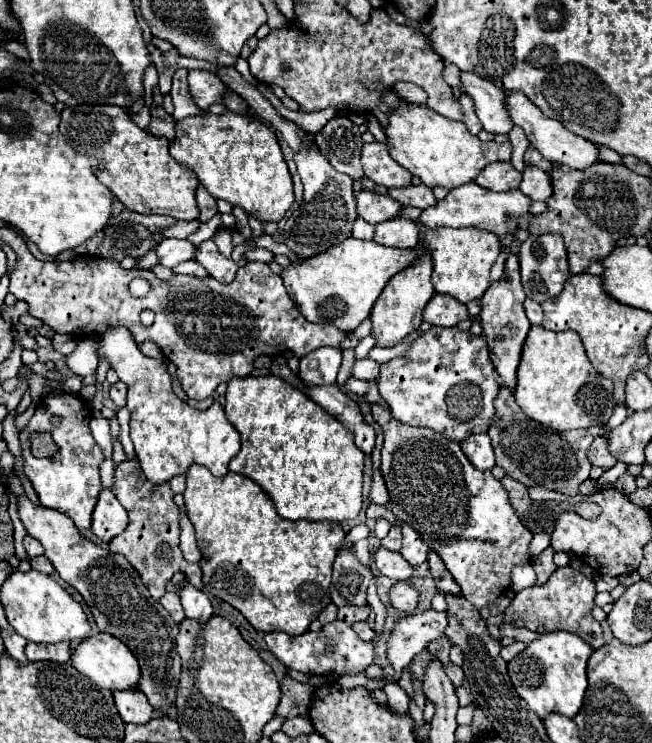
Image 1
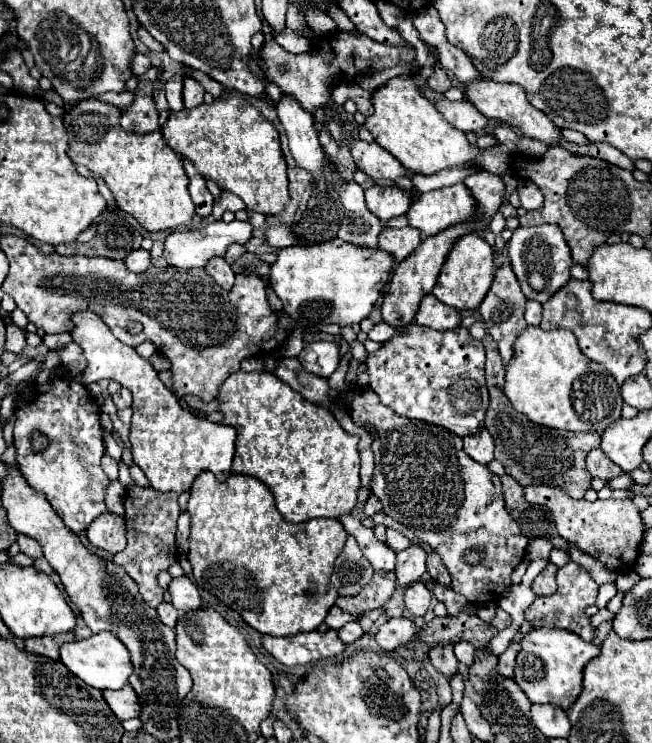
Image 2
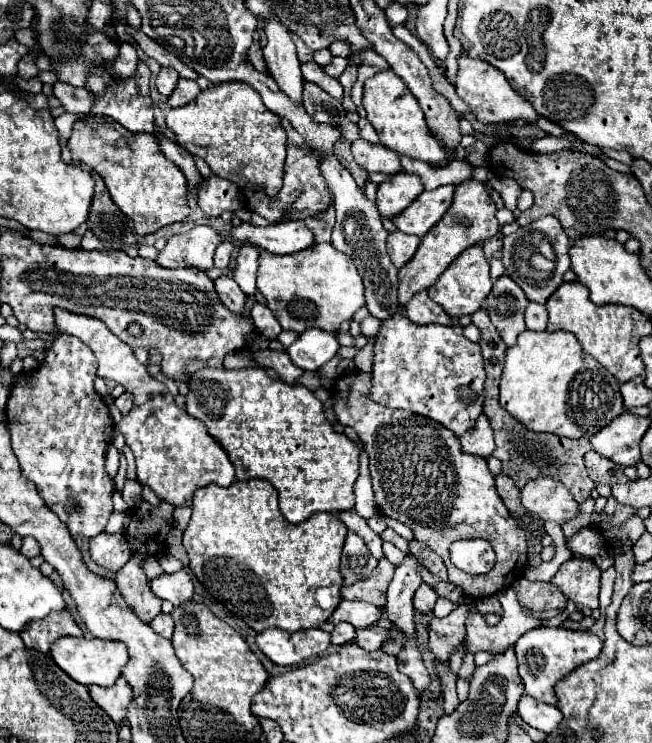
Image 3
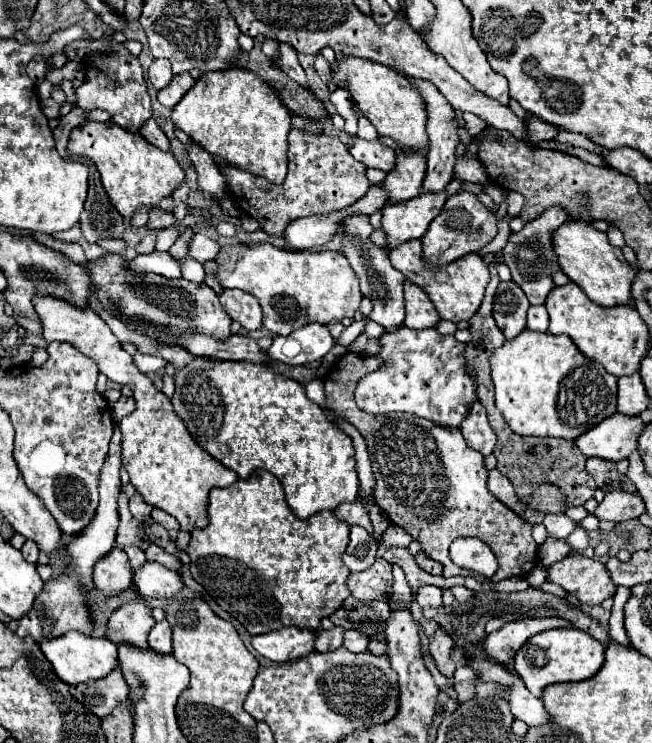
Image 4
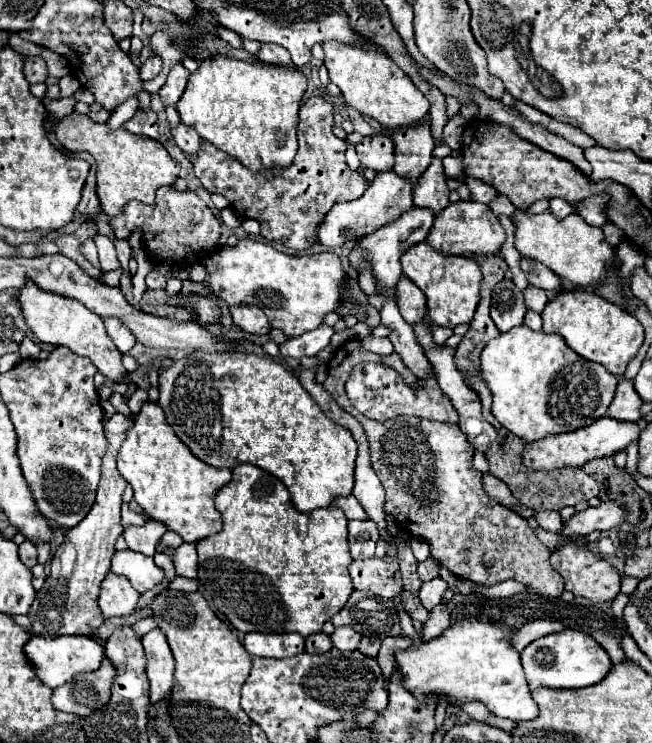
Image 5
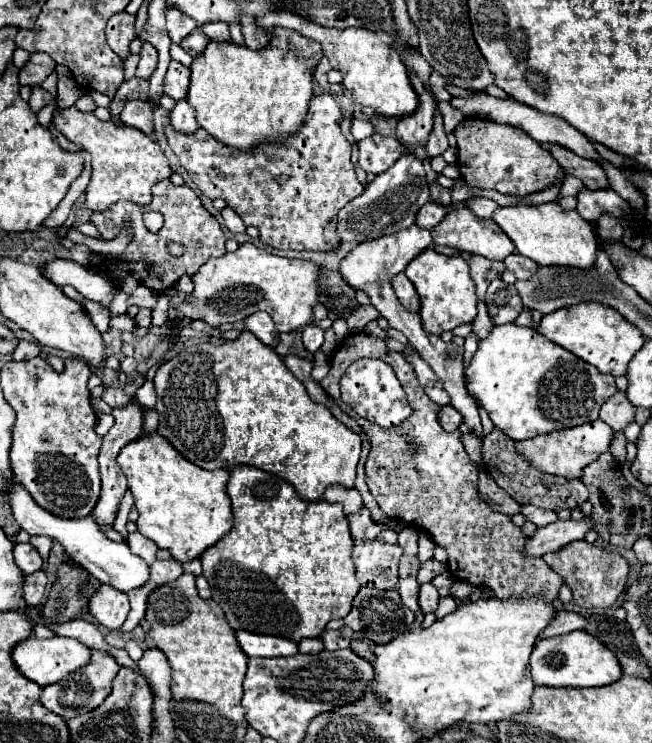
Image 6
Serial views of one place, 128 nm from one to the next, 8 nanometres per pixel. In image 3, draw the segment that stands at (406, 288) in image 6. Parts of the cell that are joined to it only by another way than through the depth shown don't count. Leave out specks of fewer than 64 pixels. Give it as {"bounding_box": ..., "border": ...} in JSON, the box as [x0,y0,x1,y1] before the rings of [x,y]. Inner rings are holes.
{"bounding_box":[404,292,450,324],"border":[[[416,292],[406,304],[404,304],[404,314],[408,320],[412,320],[414,324],[450,324],[450,316],[434,302],[428,298],[428,294]]]}

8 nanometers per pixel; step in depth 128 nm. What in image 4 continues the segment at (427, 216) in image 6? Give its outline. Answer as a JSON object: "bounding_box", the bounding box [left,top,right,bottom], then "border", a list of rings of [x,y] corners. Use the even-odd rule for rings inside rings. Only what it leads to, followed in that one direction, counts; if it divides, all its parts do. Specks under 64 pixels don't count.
{"bounding_box":[410,78,458,192],"border":[[[410,78],[410,82],[416,86],[416,90],[424,96],[426,100],[426,108],[428,108],[428,168],[426,168],[426,176],[424,176],[424,192],[444,192],[446,186],[452,182],[452,170],[456,164],[456,146],[458,146],[458,124],[456,124],[456,114],[454,108],[448,104],[448,100],[444,100],[444,96],[440,96],[438,88],[432,88],[432,84],[428,84],[426,80],[416,80]]]}

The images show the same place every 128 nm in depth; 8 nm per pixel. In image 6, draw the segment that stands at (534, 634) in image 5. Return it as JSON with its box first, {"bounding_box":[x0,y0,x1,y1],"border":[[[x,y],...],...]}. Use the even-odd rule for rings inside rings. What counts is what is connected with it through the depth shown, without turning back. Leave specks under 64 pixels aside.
{"bounding_box":[542,612,586,638],"border":[[[558,612],[558,616],[552,620],[552,624],[542,632],[542,638],[548,636],[560,636],[560,634],[568,634],[574,630],[584,630],[586,628],[586,618],[574,612]]]}

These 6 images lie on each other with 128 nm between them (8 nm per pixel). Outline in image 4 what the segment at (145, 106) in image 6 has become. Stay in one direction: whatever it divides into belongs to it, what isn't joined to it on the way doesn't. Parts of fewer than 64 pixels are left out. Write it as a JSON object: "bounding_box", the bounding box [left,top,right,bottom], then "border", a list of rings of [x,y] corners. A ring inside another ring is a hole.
{"bounding_box":[140,120,170,152],"border":[[[146,120],[142,126],[140,126],[140,134],[154,146],[158,146],[160,150],[166,150],[170,152],[170,142],[166,138],[166,134],[160,130],[160,126],[156,124],[156,120]]]}

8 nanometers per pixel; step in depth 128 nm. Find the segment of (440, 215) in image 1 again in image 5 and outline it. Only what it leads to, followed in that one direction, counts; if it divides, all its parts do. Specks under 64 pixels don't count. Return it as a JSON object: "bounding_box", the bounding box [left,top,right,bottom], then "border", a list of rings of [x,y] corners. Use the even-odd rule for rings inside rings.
{"bounding_box":[348,208,434,292],"border":[[[412,208],[410,212],[404,212],[404,214],[402,214],[398,220],[394,220],[392,224],[388,224],[388,226],[376,230],[374,234],[362,238],[360,244],[358,244],[354,250],[350,250],[350,254],[348,254],[350,266],[360,272],[364,264],[370,264],[370,268],[372,268],[372,272],[374,272],[376,284],[378,284],[384,292],[394,292],[394,290],[396,290],[396,282],[398,282],[400,276],[402,276],[400,256],[402,256],[408,248],[412,248],[412,246],[416,246],[416,244],[420,244],[420,242],[426,240],[428,232],[430,232],[430,228],[432,228],[432,222],[434,222],[434,216],[432,216],[432,212],[428,212],[426,208]]]}

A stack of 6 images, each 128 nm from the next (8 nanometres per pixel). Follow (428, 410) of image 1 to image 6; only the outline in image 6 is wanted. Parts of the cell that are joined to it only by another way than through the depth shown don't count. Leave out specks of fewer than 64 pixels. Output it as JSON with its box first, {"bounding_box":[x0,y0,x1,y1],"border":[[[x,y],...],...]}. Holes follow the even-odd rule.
{"bounding_box":[340,358,462,432],"border":[[[364,358],[352,362],[340,380],[340,392],[342,392],[342,402],[346,402],[358,416],[384,428],[398,426],[412,414],[406,394],[398,378],[394,376],[394,370],[382,360]],[[448,406],[448,408],[442,408],[442,410],[440,410],[438,420],[440,420],[440,426],[442,426],[446,432],[454,432],[454,430],[460,426],[462,416],[456,412],[456,408]]]}

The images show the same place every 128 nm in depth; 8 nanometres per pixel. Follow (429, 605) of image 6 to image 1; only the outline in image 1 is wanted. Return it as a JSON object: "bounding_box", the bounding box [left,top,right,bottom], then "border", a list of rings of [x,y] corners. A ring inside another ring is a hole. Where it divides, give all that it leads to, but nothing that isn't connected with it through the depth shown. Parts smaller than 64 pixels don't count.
{"bounding_box":[390,582,420,612],"border":[[[396,582],[392,592],[390,592],[390,600],[392,600],[392,606],[400,612],[414,612],[416,606],[418,606],[418,600],[420,594],[418,594],[418,588],[410,586],[408,582]]]}

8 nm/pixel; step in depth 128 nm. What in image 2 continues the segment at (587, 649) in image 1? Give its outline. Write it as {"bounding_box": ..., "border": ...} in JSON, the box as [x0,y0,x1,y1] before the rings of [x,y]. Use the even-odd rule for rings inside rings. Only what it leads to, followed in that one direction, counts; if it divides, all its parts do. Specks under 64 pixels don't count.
{"bounding_box":[514,628,600,708],"border":[[[532,628],[522,640],[522,650],[516,658],[514,680],[524,690],[530,702],[534,704],[552,704],[558,708],[568,708],[572,700],[578,698],[582,690],[582,670],[586,662],[600,654],[600,648],[594,642],[582,640],[578,634],[556,628]]]}

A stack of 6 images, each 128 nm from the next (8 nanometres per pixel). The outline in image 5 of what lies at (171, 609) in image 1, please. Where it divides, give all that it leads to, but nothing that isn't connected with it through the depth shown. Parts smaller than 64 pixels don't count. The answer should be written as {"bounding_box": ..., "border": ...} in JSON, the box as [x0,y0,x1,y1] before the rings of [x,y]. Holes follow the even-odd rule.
{"bounding_box":[142,628,174,704],"border":[[[160,628],[150,630],[142,638],[146,656],[146,676],[150,680],[150,702],[158,704],[170,698],[174,684],[174,658]]]}

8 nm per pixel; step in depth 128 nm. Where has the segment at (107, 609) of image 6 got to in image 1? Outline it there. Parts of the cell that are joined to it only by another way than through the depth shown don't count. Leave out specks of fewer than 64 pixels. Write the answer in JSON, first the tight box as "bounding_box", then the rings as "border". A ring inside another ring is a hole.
{"bounding_box":[92,490,128,542],"border":[[[102,490],[98,496],[98,504],[92,514],[92,534],[102,542],[110,542],[114,536],[124,532],[128,526],[128,516],[122,504],[116,500],[112,490]]]}

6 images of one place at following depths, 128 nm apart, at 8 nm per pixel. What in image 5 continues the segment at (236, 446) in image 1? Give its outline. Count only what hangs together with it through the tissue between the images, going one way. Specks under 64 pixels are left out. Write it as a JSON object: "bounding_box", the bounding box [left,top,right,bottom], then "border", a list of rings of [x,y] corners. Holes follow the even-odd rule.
{"bounding_box":[16,282,232,544],"border":[[[26,282],[18,292],[16,298],[22,308],[22,316],[28,324],[28,328],[34,332],[34,336],[40,342],[52,344],[52,346],[66,346],[74,354],[90,358],[90,362],[96,366],[100,374],[104,374],[110,380],[122,380],[126,378],[126,370],[122,366],[122,354],[106,334],[104,322],[94,312],[88,312],[84,304],[78,300],[68,300],[68,296],[56,296],[54,292],[44,292],[34,282]],[[144,402],[140,414],[134,416],[134,426],[128,430],[118,452],[118,470],[134,488],[134,500],[142,512],[180,534],[184,542],[194,544],[220,532],[222,518],[214,506],[214,496],[232,480],[232,472],[200,462],[172,432],[158,404]]]}

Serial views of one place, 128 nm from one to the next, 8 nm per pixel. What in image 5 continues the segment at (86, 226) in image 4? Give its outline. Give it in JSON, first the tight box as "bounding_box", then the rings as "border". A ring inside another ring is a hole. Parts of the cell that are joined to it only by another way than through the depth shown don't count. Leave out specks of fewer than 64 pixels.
{"bounding_box":[78,152,102,216],"border":[[[86,152],[78,154],[80,158],[88,160],[90,162],[90,172],[88,172],[88,178],[86,178],[86,184],[84,184],[84,192],[82,192],[82,202],[78,206],[78,210],[86,216],[94,216],[98,212],[102,212],[100,208],[100,202],[96,198],[96,164],[94,164],[94,158]]]}

